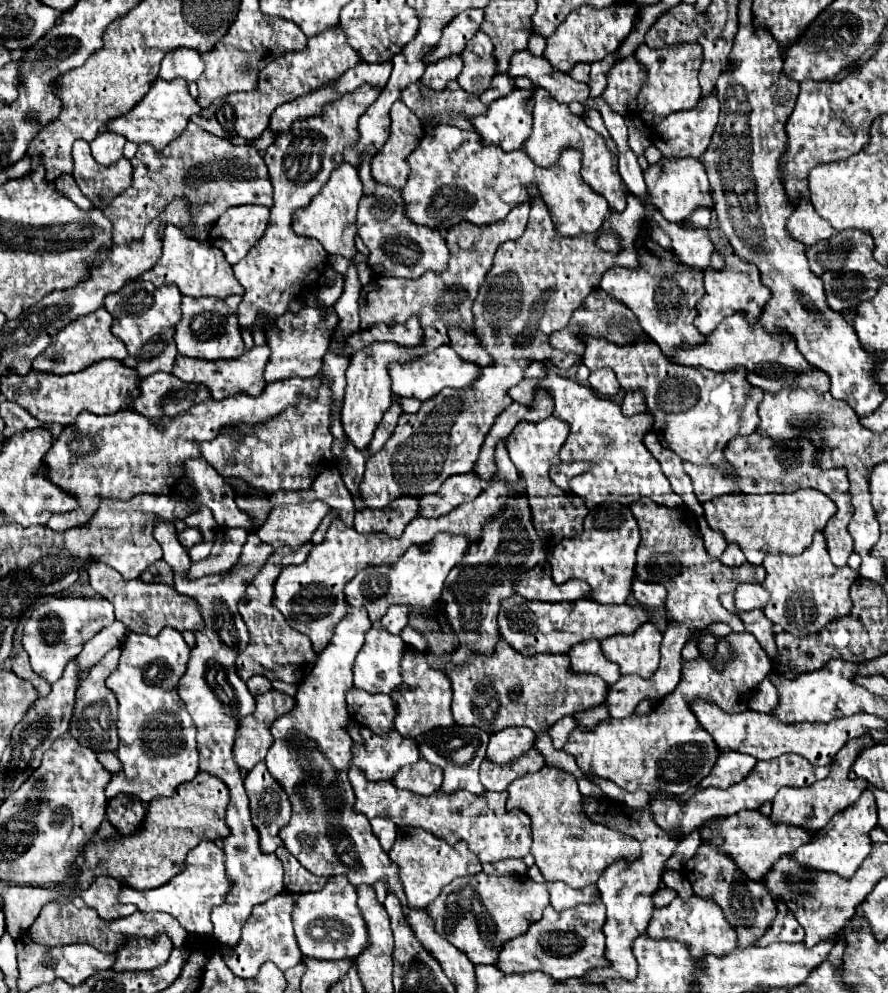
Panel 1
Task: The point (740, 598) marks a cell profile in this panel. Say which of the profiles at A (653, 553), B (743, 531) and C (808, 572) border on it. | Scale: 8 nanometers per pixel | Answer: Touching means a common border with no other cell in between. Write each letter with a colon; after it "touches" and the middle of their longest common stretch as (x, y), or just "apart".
A: touches (746, 583)
B: apart
C: touches (768, 593)

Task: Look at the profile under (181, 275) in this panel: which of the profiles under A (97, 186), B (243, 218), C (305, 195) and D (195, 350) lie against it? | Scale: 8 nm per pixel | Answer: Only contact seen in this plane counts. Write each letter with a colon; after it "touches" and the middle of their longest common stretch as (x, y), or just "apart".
A: apart
B: touches (222, 251)
C: touches (238, 281)
D: touches (201, 296)

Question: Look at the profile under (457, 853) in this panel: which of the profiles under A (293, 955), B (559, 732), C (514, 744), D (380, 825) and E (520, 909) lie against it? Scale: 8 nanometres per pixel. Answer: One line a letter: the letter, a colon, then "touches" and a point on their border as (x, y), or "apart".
A: apart
B: apart
C: apart
D: touches (394, 840)
E: touches (432, 900)

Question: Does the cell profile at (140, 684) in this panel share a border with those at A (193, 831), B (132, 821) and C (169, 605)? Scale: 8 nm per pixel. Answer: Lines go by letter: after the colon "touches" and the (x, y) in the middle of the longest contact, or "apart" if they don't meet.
A: touches (175, 789)
B: touches (130, 795)
C: touches (159, 631)

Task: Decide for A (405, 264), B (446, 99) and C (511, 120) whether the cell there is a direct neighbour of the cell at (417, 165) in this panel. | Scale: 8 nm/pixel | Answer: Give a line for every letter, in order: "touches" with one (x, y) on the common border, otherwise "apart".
A: touches (413, 220)
B: touches (454, 126)
C: touches (494, 144)

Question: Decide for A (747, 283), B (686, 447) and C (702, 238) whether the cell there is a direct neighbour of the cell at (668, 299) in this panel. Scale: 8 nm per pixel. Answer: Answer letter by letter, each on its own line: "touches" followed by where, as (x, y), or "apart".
A: touches (696, 306)
B: touches (659, 348)
C: touches (685, 263)

